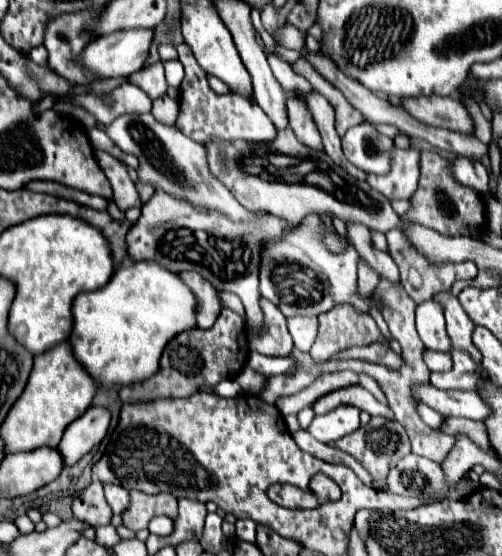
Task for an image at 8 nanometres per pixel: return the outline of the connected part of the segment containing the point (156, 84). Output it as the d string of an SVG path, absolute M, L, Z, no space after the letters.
M156 61L148 67L144 67L142 71L134 73L134 75L128 75L126 81L138 85L140 89L144 89L150 99L156 99L158 95L164 95L168 85L166 85L166 79L164 79L164 67L162 67L162 61Z

